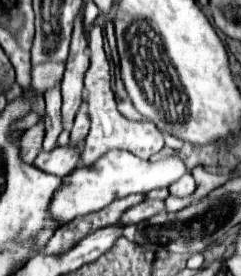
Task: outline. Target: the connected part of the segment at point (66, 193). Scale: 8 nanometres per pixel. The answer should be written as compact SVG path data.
M112 149L106 155L102 155L96 163L90 167L78 167L70 175L62 179L60 189L54 193L48 211L56 219L58 227L64 227L72 219L80 215L88 215L94 211L100 211L102 207L110 205L116 197L126 197L132 193L148 193L158 187L170 187L176 179L180 179L186 173L186 167L178 155L170 155L162 161L142 161L136 155L120 149Z

